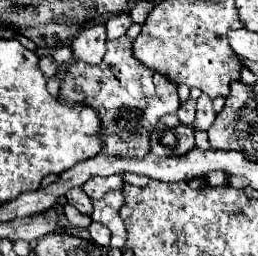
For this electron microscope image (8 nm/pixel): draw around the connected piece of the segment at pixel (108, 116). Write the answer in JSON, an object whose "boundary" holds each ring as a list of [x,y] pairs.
{"boundary":[[[127,36],[109,40],[107,54],[97,66],[85,66],[85,62],[71,64],[61,82],[59,100],[65,106],[87,104],[95,108],[105,128],[103,152],[135,158],[143,158],[151,150],[149,134],[151,128],[159,122],[159,118],[177,112],[179,108],[175,84],[163,74],[141,66],[141,62],[133,58],[133,42]]]}

